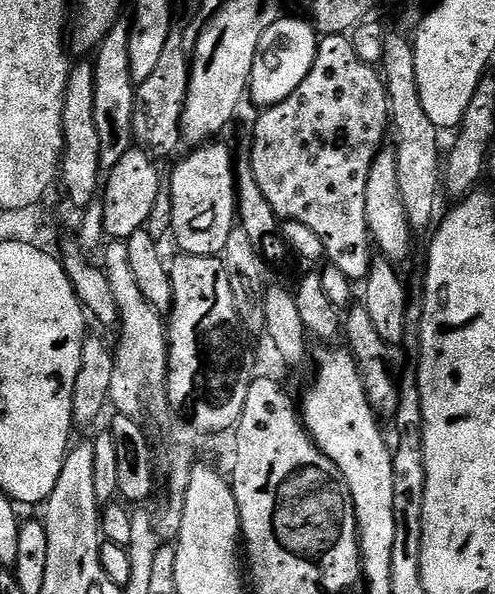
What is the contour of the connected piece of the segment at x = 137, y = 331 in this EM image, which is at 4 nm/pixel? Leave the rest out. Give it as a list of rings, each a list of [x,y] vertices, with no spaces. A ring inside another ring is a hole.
[[[110,240],[105,245],[106,264],[104,271],[112,285],[112,294],[118,307],[118,324],[122,334],[118,338],[118,348],[113,349],[114,365],[112,366],[112,390],[110,404],[118,407],[117,411],[124,416],[141,417],[141,412],[154,416],[160,427],[170,424],[170,399],[168,398],[168,374],[170,373],[170,341],[168,324],[163,313],[156,311],[152,302],[144,296],[128,264],[128,246],[125,240]]]

